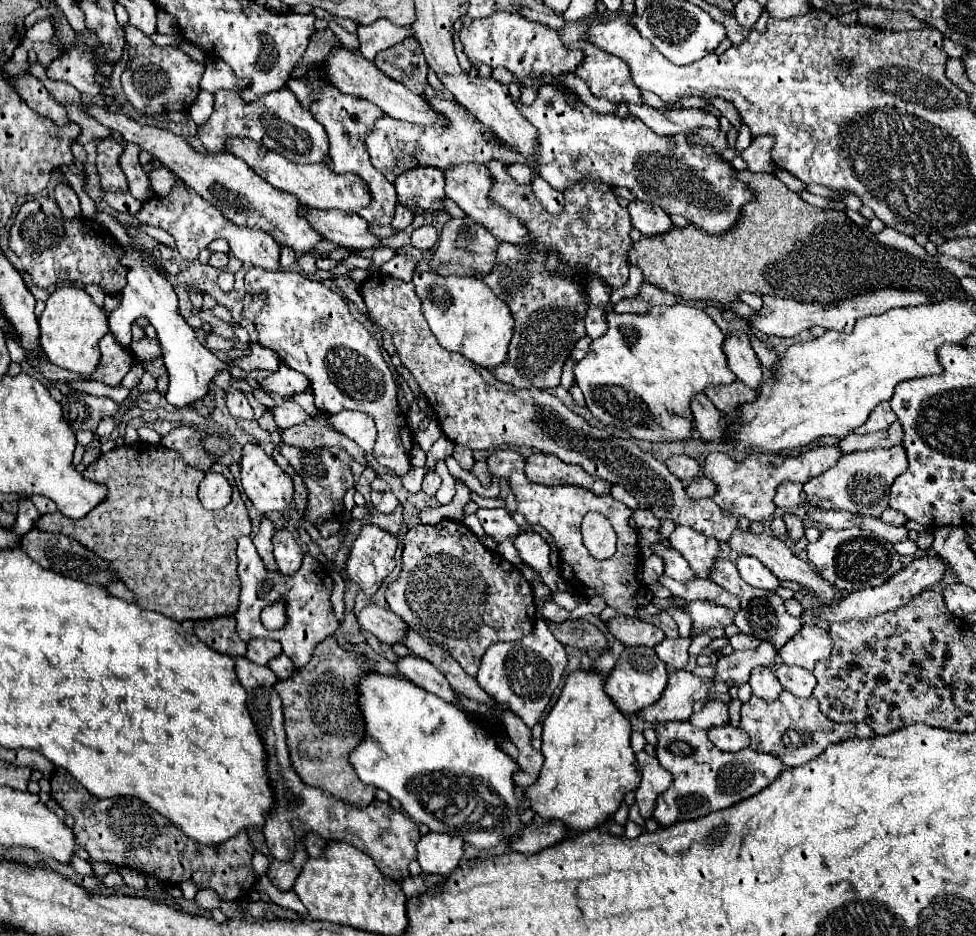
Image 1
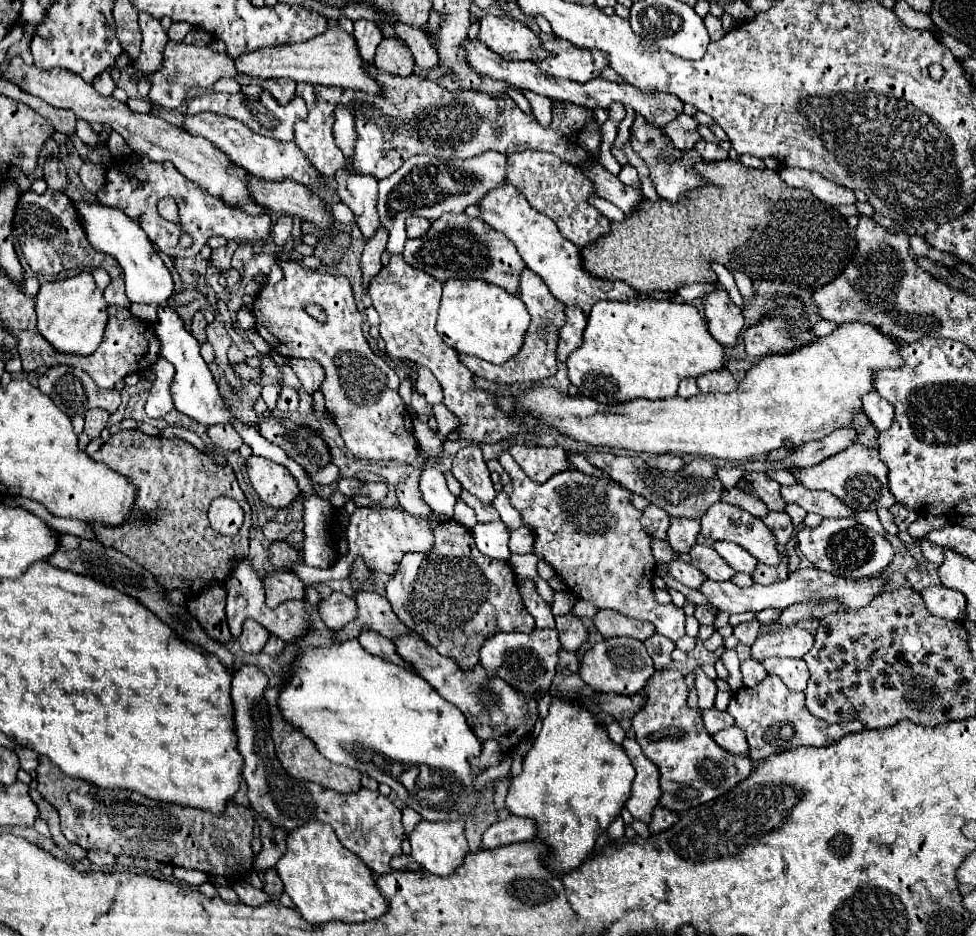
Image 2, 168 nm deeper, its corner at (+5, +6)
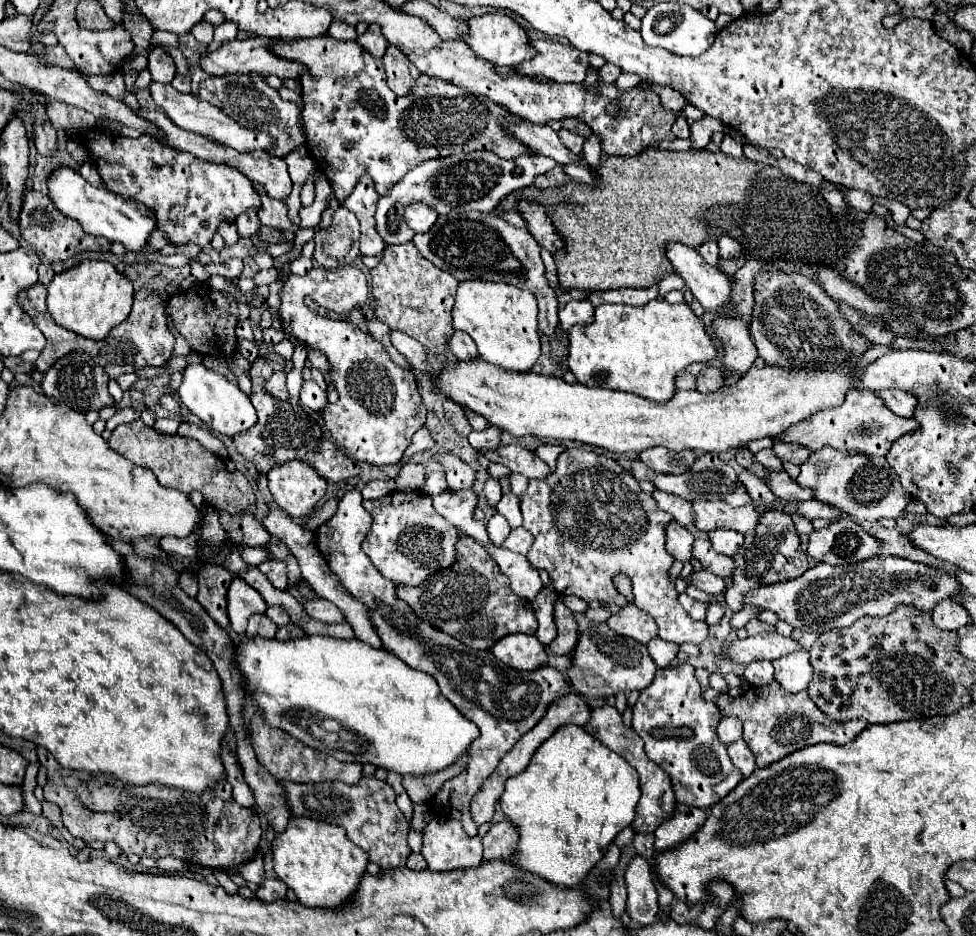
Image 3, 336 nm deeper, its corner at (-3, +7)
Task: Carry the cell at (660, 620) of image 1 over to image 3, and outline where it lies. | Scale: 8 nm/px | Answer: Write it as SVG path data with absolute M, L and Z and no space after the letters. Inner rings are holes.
M568 448L562 456L558 456L558 466L548 478L528 482L526 492L520 496L520 508L524 516L522 526L534 534L534 546L528 552L528 560L534 568L548 570L558 594L626 606L630 604L630 600L614 586L614 576L624 574L632 582L632 604L656 620L660 638L674 644L702 644L706 640L708 624L704 620L692 620L688 616L688 612L678 602L674 584L668 580L668 570L674 558L664 548L664 528L672 520L672 516L658 510L654 498L642 492L634 476L616 460L594 450Z

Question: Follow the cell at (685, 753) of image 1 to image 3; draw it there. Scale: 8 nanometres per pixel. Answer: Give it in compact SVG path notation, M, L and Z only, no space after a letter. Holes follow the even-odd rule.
M690 664L658 668L652 684L640 692L632 712L632 728L644 740L648 758L672 778L676 802L706 810L742 782L742 774L738 774L726 746L716 736L714 718L722 714L716 702L706 702L700 696L700 684Z

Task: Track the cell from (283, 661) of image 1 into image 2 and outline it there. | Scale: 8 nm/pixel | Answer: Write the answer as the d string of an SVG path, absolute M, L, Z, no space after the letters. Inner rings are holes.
M270 635L270 639L268 639L268 643L266 643L264 651L266 651L268 655L272 655L272 657L278 657L278 655L282 653L284 645L286 645L286 643L284 643L280 637L276 637L276 635Z

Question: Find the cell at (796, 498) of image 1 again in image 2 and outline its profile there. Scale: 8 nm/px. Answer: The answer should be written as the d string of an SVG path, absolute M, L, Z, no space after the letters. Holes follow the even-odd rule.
M770 469L766 475L768 475L770 479L774 479L774 481L778 481L780 485L794 485L794 483L796 483L794 475L792 475L788 469Z

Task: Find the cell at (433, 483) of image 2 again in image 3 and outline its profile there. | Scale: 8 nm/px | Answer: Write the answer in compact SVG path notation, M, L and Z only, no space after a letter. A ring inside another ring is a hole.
M432 472L426 476L426 484L424 484L424 492L426 494L442 494L446 492L446 478L444 472Z

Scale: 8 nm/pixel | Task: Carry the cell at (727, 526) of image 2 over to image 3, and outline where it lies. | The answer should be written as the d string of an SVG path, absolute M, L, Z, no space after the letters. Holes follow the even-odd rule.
M694 502L692 510L696 514L696 528L698 530L736 530L740 534L754 532L754 526L758 526L760 512L754 504L734 508L726 502Z

